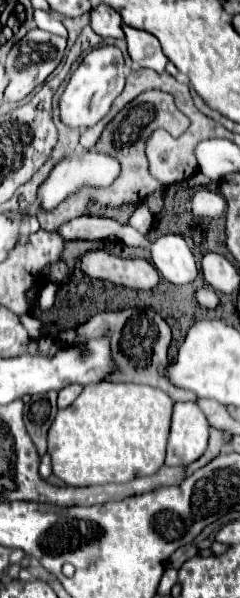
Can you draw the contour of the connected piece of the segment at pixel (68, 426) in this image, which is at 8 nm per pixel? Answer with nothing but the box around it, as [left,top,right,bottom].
[48,383,174,487]

